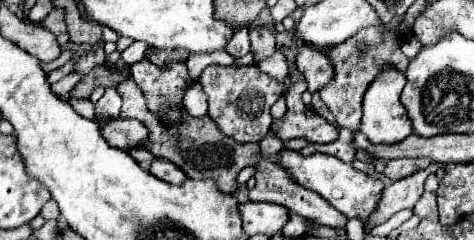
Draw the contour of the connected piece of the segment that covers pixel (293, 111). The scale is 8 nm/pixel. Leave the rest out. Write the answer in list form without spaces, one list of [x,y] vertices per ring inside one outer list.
[[[296,83],[286,89],[288,111],[282,119],[272,123],[272,129],[278,133],[282,141],[304,137],[312,143],[332,143],[338,137],[338,129],[330,125],[324,117],[320,117],[314,109],[302,103],[302,93],[306,91],[306,83]]]

